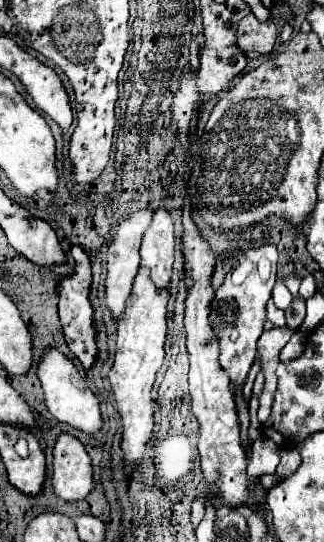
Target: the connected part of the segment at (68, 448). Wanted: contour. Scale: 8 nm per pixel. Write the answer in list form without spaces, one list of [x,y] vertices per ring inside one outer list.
[[[61,432],[53,446],[51,486],[63,500],[83,500],[91,488],[91,460],[83,444],[69,432]]]

